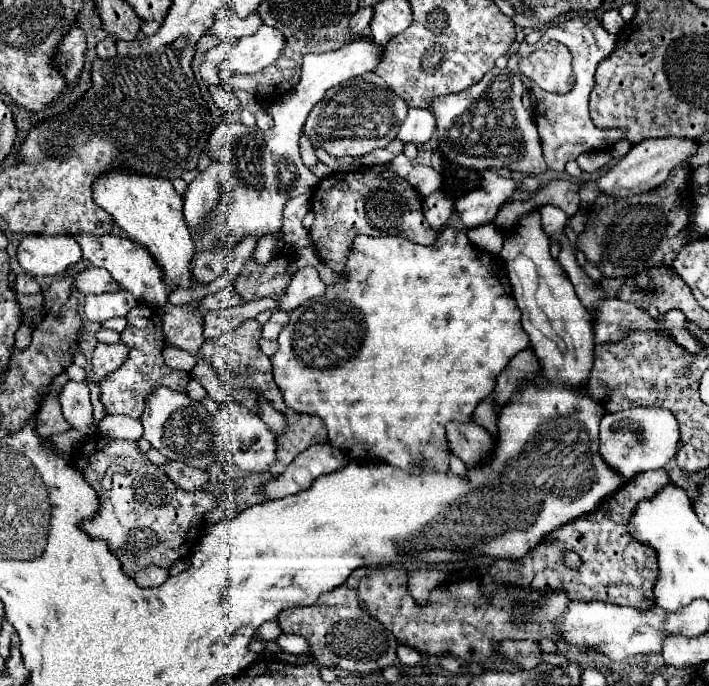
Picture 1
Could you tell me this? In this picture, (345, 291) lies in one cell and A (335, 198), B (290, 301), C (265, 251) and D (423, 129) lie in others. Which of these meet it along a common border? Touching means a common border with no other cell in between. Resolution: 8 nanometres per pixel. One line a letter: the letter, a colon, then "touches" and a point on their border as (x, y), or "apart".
A: touches (384, 236)
B: touches (310, 298)
C: apart
D: apart

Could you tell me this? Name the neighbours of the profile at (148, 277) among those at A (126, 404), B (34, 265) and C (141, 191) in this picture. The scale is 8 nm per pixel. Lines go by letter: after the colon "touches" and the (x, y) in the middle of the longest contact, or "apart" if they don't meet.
A: touches (150, 303)
B: touches (79, 246)
C: touches (153, 260)

